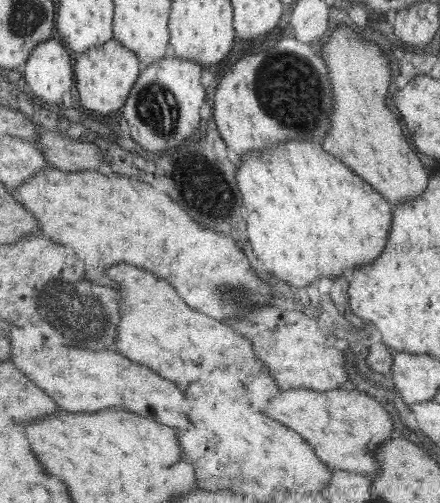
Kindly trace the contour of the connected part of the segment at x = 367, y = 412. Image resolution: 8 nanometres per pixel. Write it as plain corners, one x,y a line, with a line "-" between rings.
350,386
330,389
328,391
312,391
311,389
280,389
278,395
270,401
266,415
278,419
281,424
298,432
311,446
314,453
330,468
350,472
360,472
372,476
379,471
379,463
375,458
376,450
394,435
399,434
394,429
392,416
380,405
376,398
364,391
358,391

